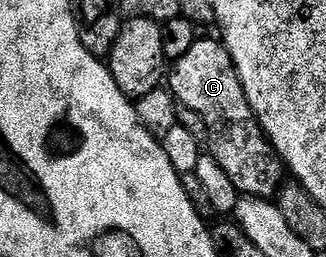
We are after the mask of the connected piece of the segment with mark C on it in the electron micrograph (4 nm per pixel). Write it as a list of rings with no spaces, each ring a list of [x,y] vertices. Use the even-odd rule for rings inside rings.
[[[197,38],[194,46],[190,46],[190,50],[186,50],[186,54],[182,54],[182,58],[178,58],[171,65],[166,76],[166,84],[175,94],[176,102],[180,107],[202,114],[202,122],[206,122],[208,131],[207,151],[216,159],[218,166],[222,166],[222,170],[226,170],[226,175],[230,177],[230,182],[234,182],[241,197],[257,200],[275,197],[286,180],[284,162],[268,141],[268,136],[262,130],[262,126],[256,121],[254,110],[246,98],[246,90],[238,78],[238,70],[234,66],[230,54],[224,49],[223,43],[219,39]]]

